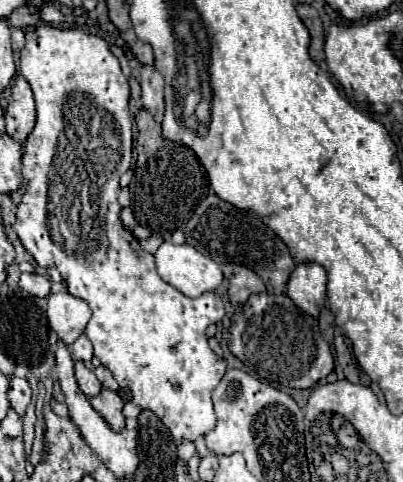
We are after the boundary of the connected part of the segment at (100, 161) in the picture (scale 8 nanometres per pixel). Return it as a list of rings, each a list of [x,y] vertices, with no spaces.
[[[42,25],[38,29],[30,29],[26,31],[26,45],[20,51],[20,73],[26,77],[26,81],[32,87],[34,99],[36,99],[36,127],[32,129],[32,133],[26,139],[26,147],[24,147],[24,155],[22,155],[22,201],[16,209],[16,233],[20,243],[24,245],[24,249],[36,259],[36,263],[40,267],[46,265],[56,265],[56,269],[60,271],[66,289],[74,295],[84,299],[90,309],[92,309],[92,317],[88,321],[86,327],[86,337],[92,341],[94,345],[94,355],[100,359],[100,363],[112,371],[116,383],[122,389],[130,389],[132,393],[132,403],[140,405],[142,409],[150,409],[154,411],[162,423],[170,429],[172,437],[176,443],[180,441],[194,441],[198,435],[206,435],[210,429],[214,429],[216,417],[212,411],[212,401],[210,401],[210,393],[212,389],[220,383],[222,375],[226,373],[226,361],[220,359],[218,355],[214,355],[208,347],[208,337],[206,337],[206,329],[210,323],[220,323],[224,317],[224,305],[222,299],[216,293],[204,293],[196,299],[190,299],[186,295],[182,295],[178,289],[174,289],[172,285],[168,285],[158,273],[156,273],[156,265],[154,265],[154,257],[150,253],[140,251],[140,245],[136,241],[136,251],[132,249],[132,233],[124,231],[122,221],[120,221],[120,205],[118,205],[118,193],[120,193],[120,175],[124,175],[130,169],[130,161],[132,161],[132,119],[130,119],[130,111],[128,111],[128,101],[130,101],[130,85],[128,79],[122,75],[118,59],[112,55],[108,43],[104,39],[100,39],[98,35],[90,35],[84,33],[82,29],[56,29],[52,25]]]

